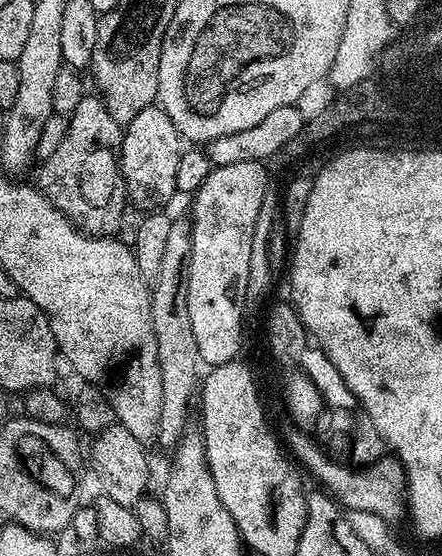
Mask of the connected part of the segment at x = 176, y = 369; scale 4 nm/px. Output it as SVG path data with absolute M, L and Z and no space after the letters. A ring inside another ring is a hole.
M172 219L169 239L165 242L165 254L161 257L161 270L150 285L151 321L157 342L157 358L161 366L161 419L157 421L155 440L167 450L174 449L183 436L187 420L187 407L192 407L197 392L197 377L201 361L197 350L197 338L193 338L193 326L189 322L189 298L187 297L187 263L191 257L190 219Z

